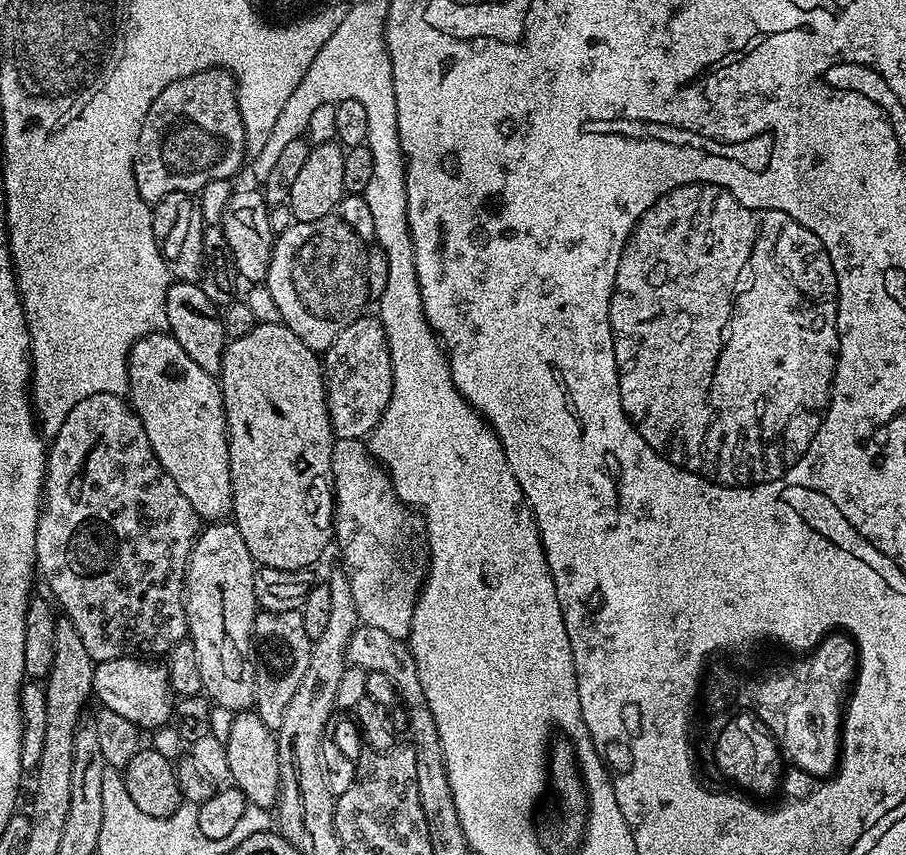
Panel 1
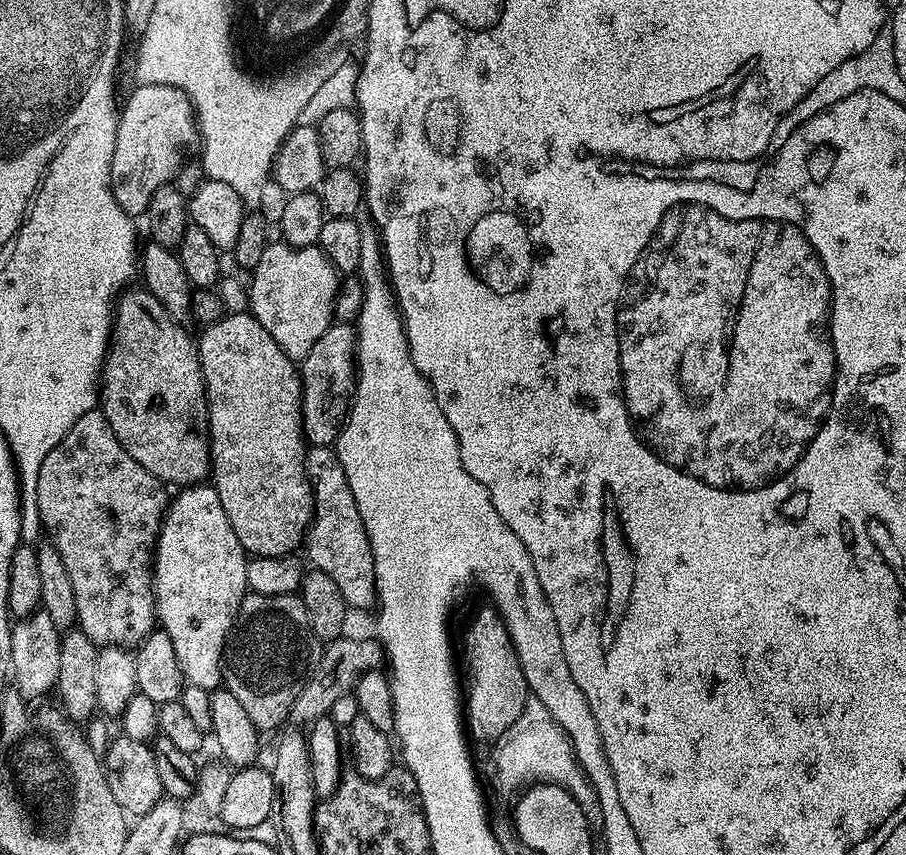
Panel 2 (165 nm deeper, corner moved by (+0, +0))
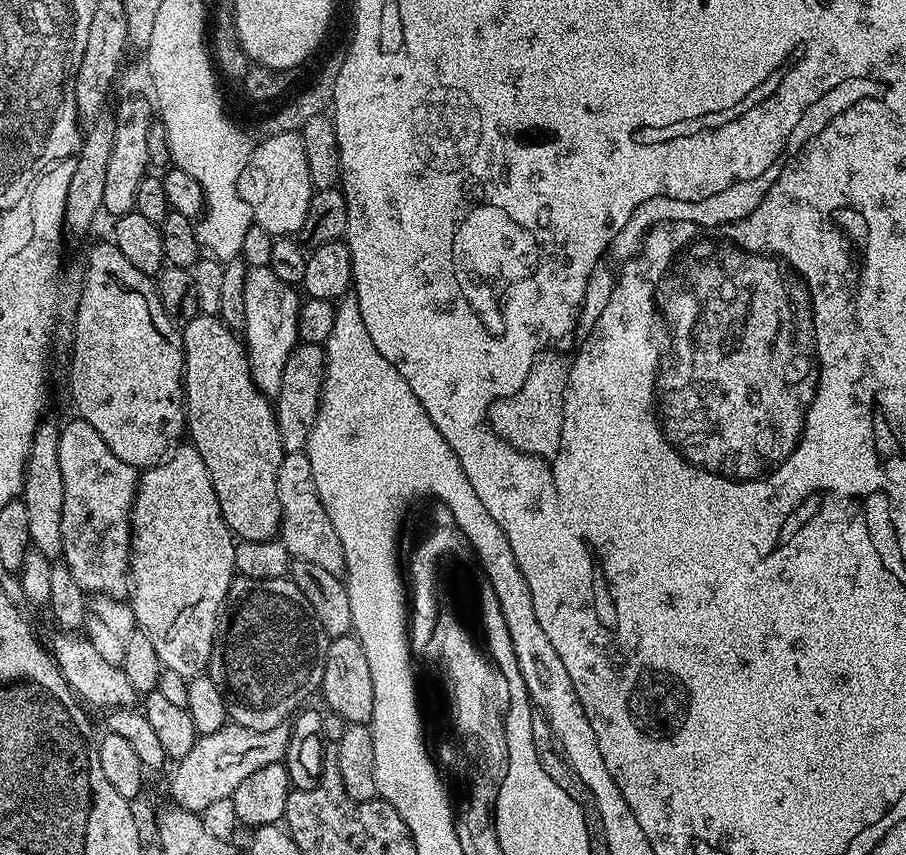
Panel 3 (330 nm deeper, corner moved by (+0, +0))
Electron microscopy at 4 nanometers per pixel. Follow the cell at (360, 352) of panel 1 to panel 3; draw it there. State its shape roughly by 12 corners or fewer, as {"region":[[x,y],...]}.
{"region":[[297,343],[274,398],[285,452],[302,452],[320,409],[326,352]]}

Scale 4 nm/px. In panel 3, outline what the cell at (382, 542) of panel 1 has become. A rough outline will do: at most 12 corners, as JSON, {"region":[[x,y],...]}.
{"region":[[307,451],[278,466],[278,536],[289,557],[340,576],[342,542]]}

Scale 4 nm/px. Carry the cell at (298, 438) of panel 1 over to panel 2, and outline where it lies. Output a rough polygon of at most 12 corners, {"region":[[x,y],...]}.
{"region":[[248,312],[198,336],[211,483],[245,553],[312,523],[300,377]]}

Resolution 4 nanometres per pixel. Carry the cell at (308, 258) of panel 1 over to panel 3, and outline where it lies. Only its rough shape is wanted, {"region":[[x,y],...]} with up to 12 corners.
{"region":[[271,268],[246,278],[252,380],[275,398],[301,297]]}

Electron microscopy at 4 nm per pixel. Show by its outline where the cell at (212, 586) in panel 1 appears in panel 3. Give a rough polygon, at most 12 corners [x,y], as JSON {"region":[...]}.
{"region":[[191,443],[139,477],[130,603],[207,669],[236,545]]}

